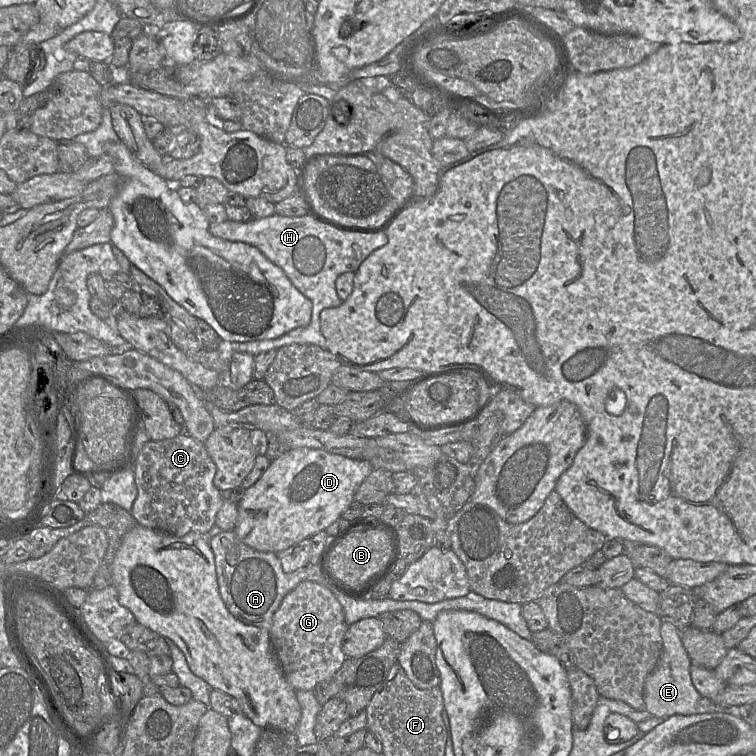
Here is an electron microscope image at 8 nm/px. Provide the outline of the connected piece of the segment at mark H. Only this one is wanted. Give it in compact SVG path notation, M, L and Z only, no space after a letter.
M274 214L270 217L253 219L246 223L227 220L211 224L210 233L225 240L244 242L258 248L266 258L280 267L291 283L312 302L311 321L306 327L296 328L285 335L271 340L253 342L224 342L225 351L244 352L256 356L262 352L278 350L290 344L313 344L327 349L325 337L321 333L320 314L325 308L342 304L335 281L346 272L355 273L360 264L376 249L387 241L385 232L361 233L337 230L316 221L306 214L300 217L286 217Z

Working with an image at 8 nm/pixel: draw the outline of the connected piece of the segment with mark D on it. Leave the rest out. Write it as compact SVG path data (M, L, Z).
M289 449L273 460L238 503L234 532L247 546L278 553L324 531L355 501L355 493L374 470L366 459L352 459L321 449Z

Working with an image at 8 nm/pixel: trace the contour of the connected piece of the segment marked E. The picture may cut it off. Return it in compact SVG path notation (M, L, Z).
M662 621L662 654L654 670L648 675L644 684L644 702L646 710L652 716L666 719L672 715L693 715L714 712L727 712L713 700L703 697L694 687L691 674L691 659L684 648L681 631L672 623Z

